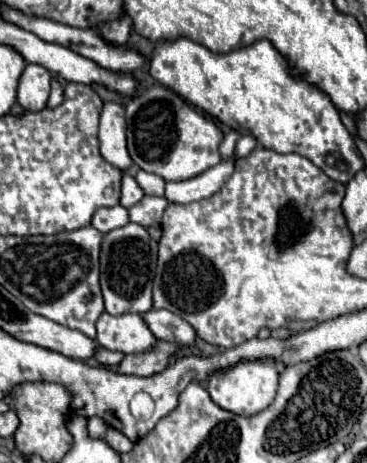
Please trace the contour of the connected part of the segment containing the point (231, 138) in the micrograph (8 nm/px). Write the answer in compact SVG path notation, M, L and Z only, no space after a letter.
M231 131L231 133L227 133L227 135L223 137L223 141L221 141L221 145L219 145L219 153L221 153L223 161L227 161L227 159L233 155L235 141L237 141L237 139L239 139L239 133L235 133L235 131Z

